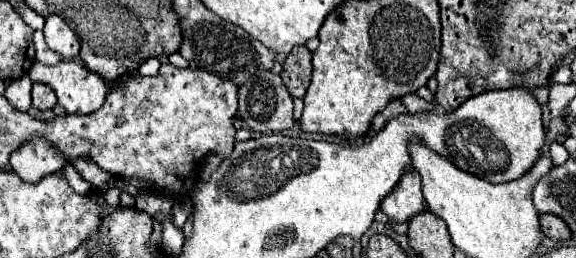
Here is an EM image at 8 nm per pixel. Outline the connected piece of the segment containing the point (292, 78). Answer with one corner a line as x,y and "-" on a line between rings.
305,45
293,47
283,63
281,77
289,91
307,91
311,83
311,51

